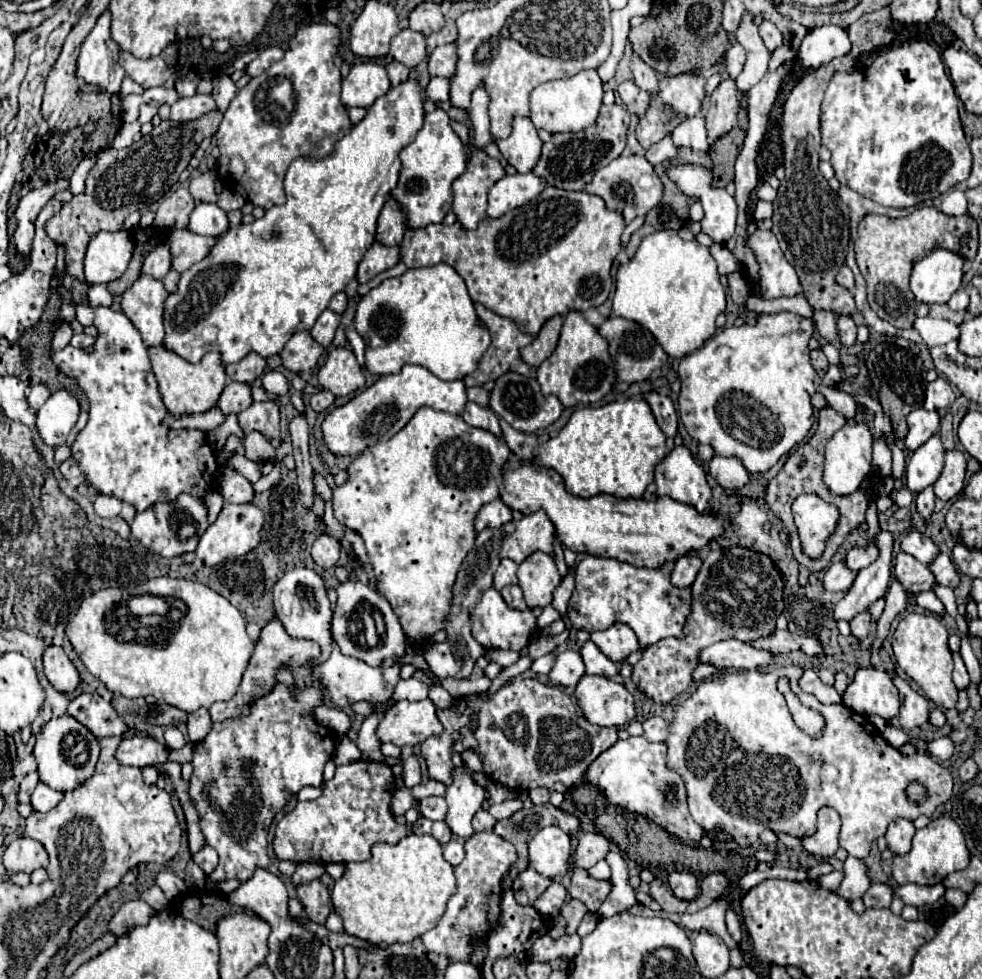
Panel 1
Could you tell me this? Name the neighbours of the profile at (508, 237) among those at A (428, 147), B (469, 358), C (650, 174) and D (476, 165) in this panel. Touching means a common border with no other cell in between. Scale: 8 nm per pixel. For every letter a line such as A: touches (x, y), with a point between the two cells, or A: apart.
A: touches (425, 227)
B: touches (454, 269)
C: touches (606, 204)
D: touches (470, 228)

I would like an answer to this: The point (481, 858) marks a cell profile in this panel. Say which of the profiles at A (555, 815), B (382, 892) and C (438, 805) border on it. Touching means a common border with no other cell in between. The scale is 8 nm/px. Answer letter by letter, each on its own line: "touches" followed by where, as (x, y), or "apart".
A: touches (509, 842)
B: touches (445, 905)
C: apart

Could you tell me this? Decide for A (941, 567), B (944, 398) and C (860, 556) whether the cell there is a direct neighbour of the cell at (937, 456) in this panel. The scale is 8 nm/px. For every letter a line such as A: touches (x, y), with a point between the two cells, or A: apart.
A: apart
B: apart
C: apart

